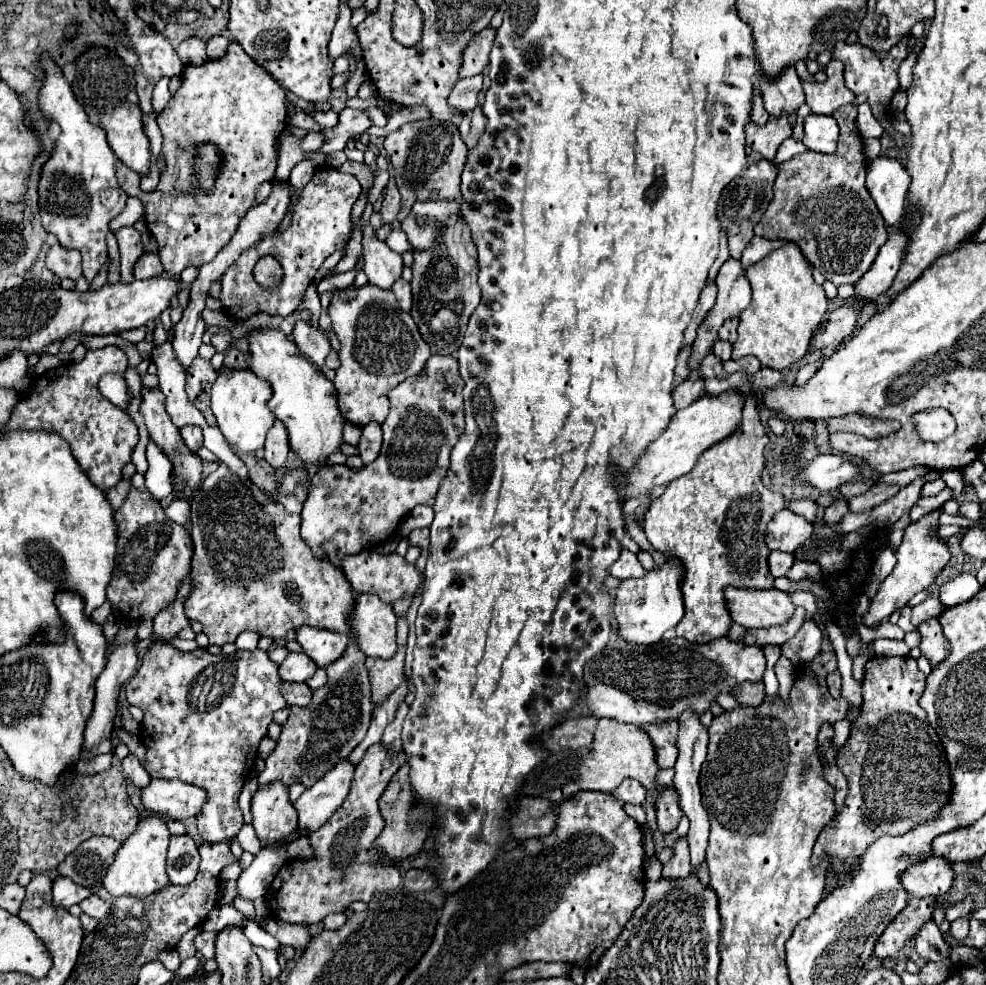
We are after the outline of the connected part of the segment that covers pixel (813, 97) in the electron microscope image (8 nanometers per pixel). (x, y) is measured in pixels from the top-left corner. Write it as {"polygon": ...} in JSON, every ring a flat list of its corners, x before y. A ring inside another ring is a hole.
{"polygon":[[832,58,826,66,824,82,808,82,808,80,804,82,806,104,812,108,814,114,832,114,842,104,856,100,856,94,846,88,842,72,844,64]]}

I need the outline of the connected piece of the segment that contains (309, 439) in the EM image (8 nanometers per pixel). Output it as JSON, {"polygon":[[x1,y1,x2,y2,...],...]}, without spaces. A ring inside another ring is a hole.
{"polygon":[[258,328,246,336,248,340,248,368,266,378,274,396,268,406,288,430,290,448,308,464,320,464,330,454,340,450,344,418,338,410,338,398,334,384,322,374,322,370,304,356,294,340,276,328]]}

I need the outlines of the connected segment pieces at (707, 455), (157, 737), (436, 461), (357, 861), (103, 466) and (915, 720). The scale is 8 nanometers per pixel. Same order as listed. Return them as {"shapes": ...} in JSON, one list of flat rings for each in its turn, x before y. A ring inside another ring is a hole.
{"shapes":[[[712,352,700,362,700,376,706,396,720,396,726,392,744,396,740,428,734,436,704,450,688,474,672,480,664,492,650,502,642,522,650,544,666,558,680,558,686,568,682,580,686,614,676,626,676,636,692,644,706,644,714,638,722,638,732,626,730,612,724,604,726,586,772,588,774,578,768,572,770,550,764,542,764,530,772,516,786,504,780,494,770,492,760,480,760,472,764,470,762,452,768,444,768,436,758,416,750,376,746,372,728,374,722,368,722,360]],[[156,642,144,654,138,672,124,686,128,704,138,706,144,712,142,744,146,746,146,772,150,772,152,778,178,778,206,790,208,800,200,814,196,814,196,826,204,842,234,838,244,826,238,796,246,774,254,766,260,740,268,734,274,712,286,706,286,700,278,690,280,682,278,664,274,664,260,648,236,650,230,656,214,656,202,648,180,652,170,644]],[[452,356,428,358,420,376,410,376,390,390,390,414,382,424,384,444,380,456,362,470,348,466,318,468,302,510,302,538,318,558,326,556,340,566,346,554,358,554,384,536,394,536,400,520,414,506,434,504,440,482,450,468,450,452,464,432,462,386]],[[374,744,356,766,352,788,344,804,310,836,314,848,312,860,290,860,280,870,284,886,274,892,274,916,288,924,318,924,332,912,344,912,354,900,370,902,372,894,394,890,400,884,400,872,396,866,386,866,376,856,374,840,384,828,384,818,378,808,378,798,386,790,396,770,408,762,408,756,388,756,384,744]],[[106,346,100,350,88,350,84,360,78,364,68,362,68,364,62,364,62,366,50,370,48,374,44,374,32,382,30,394,26,398,20,398,20,402,14,406,12,416,10,416,8,424,4,426,4,430,56,432,68,440,74,458,78,460,82,470,90,476,90,482,94,486,98,486,100,490,108,490,108,488,116,486,118,480,122,480,122,466,130,462,130,456,138,444,138,426,134,424,134,420,126,412,122,412,120,408,112,406,106,398,102,398,96,384,98,384,102,374,108,374,108,372,124,374,126,364,128,364,128,358,118,346]],[[874,656,866,664,860,716,852,722,850,738,836,756,836,766,842,770,848,782,844,810,832,820,832,824,828,824,828,828,820,832,814,846,816,860,822,860,822,856,828,854,830,868,834,868,838,876,850,872,852,864,858,862,858,858,878,836,902,836,902,832,912,830,916,824,932,820,932,816,942,810,950,796,950,774,942,742,936,730,928,724,926,712,918,706,918,698,924,692,924,680,926,676,918,670,914,658]]]}

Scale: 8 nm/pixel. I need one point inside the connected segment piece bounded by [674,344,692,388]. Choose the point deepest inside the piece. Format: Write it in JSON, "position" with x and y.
{"position":[682,371]}

